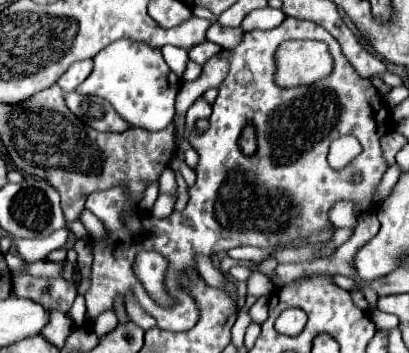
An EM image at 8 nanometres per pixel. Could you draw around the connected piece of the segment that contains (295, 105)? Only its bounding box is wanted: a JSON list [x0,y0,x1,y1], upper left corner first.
[84,17,388,331]

